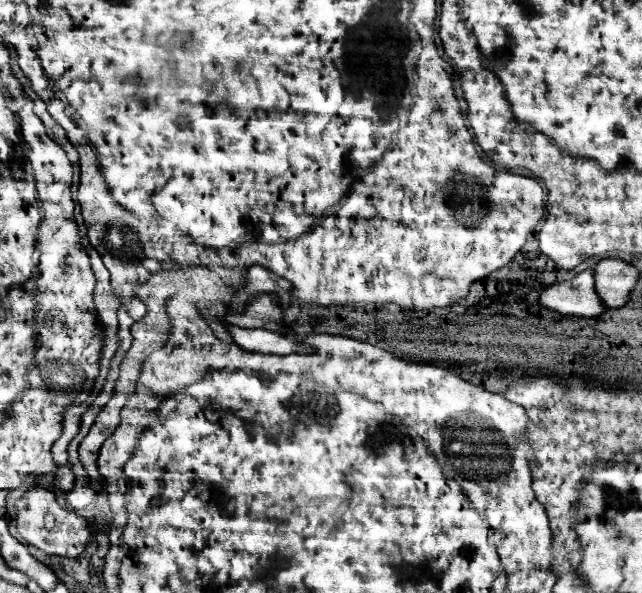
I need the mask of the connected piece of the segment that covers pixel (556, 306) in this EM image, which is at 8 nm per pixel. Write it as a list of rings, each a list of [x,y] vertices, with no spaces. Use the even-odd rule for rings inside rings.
[[[592,268],[570,278],[570,282],[560,282],[542,290],[540,304],[560,314],[580,318],[596,318],[608,310],[596,290]]]

